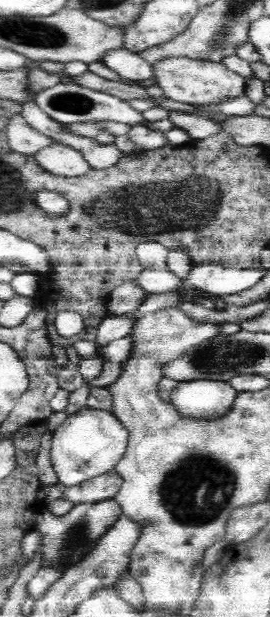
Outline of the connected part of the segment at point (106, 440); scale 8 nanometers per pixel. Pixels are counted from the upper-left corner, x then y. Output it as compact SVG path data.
M86 406L52 432L52 463L58 473L58 485L66 488L113 470L123 458L129 431L111 411Z

